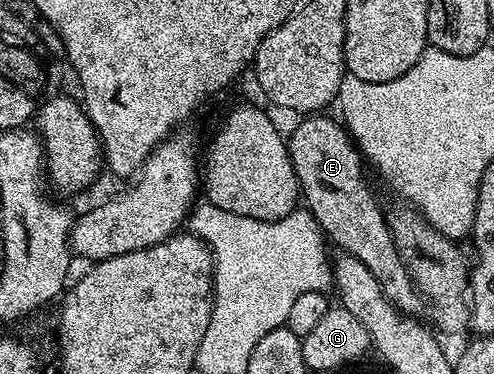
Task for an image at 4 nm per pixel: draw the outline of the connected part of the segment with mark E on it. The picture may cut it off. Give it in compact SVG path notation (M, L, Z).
M325 113L310 114L287 135L289 156L304 206L316 217L326 240L334 248L359 257L359 261L375 273L383 293L396 307L406 313L417 313L423 304L422 296L399 257L385 220L385 211L377 204L365 180L367 167L363 156L348 130L336 118L328 119L327 116Z

